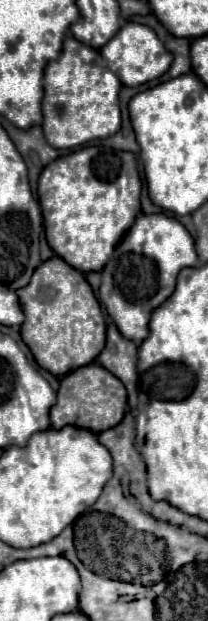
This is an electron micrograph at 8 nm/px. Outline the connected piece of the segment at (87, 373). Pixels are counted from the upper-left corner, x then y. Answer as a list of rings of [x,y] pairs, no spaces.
[[[98,363],[84,365],[82,369],[76,369],[68,373],[60,381],[58,389],[58,403],[50,409],[50,421],[54,429],[62,429],[66,425],[76,425],[90,429],[92,433],[100,433],[104,429],[110,429],[118,425],[126,411],[126,387],[118,377],[114,377],[108,369],[102,369]]]

